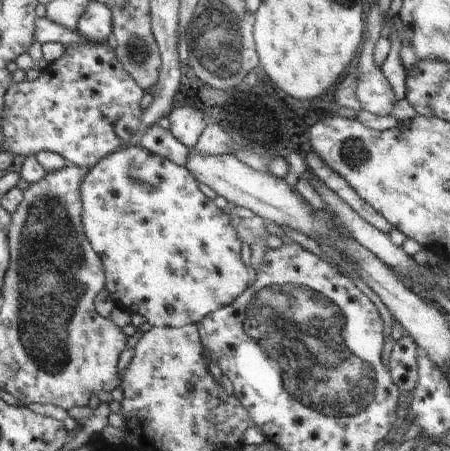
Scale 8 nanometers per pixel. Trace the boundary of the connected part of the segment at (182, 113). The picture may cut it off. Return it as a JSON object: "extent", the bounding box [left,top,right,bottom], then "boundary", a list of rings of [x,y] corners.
{"extent":[165,106,207,148],"boundary":[[[173,106],[173,110],[165,118],[169,122],[169,132],[173,134],[173,138],[179,140],[181,144],[185,144],[187,148],[195,146],[197,138],[201,136],[201,132],[207,126],[205,116],[189,106],[183,106],[183,108]]]}

